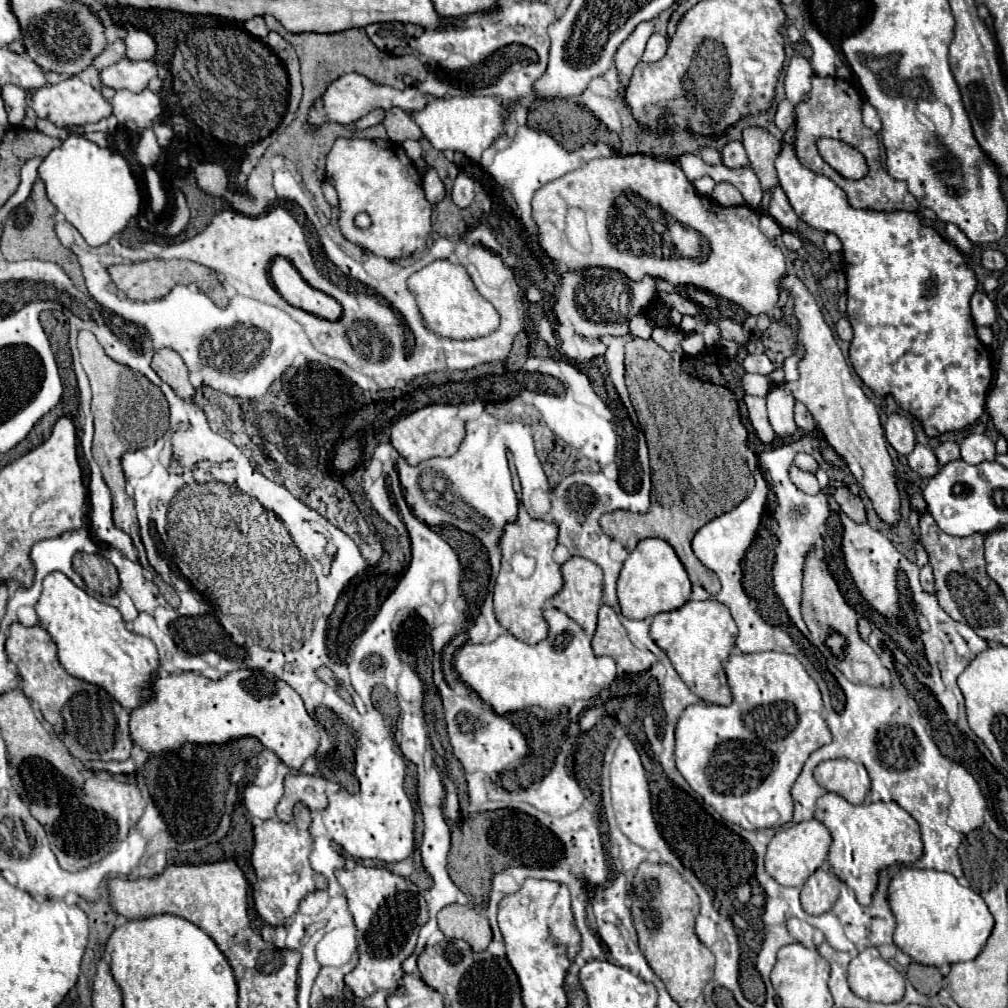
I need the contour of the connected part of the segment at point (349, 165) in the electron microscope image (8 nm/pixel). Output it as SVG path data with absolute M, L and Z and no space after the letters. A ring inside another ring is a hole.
M339 138L327 156L327 182L333 184L339 194L339 228L351 244L355 244L375 256L389 258L389 260L405 258L405 256L411 256L413 252L425 250L427 238L431 234L433 204L425 198L425 192L421 186L421 174L419 174L415 162L407 158L405 150L399 144L389 142L389 140ZM357 212L367 212L371 216L373 224L369 230L355 228L353 218Z

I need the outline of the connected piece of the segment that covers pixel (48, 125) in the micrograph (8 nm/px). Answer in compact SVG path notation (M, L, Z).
M37 118L35 120L37 124L37 130L45 132L47 136L53 136L53 138L59 138L59 140L65 140L65 136L69 136L69 129L59 128L51 122L51 120L43 120L43 118Z

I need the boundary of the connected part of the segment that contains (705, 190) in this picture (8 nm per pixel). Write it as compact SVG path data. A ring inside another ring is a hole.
M701 176L701 178L697 178L697 180L693 182L693 186L695 186L697 192L701 192L703 196L711 196L711 192L713 192L713 188L715 188L715 182L713 182L711 176Z

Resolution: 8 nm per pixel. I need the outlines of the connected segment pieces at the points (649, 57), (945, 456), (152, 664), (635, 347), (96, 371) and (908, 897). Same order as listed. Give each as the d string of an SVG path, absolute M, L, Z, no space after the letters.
M653 34L647 42L643 62L657 62L665 56L665 52L667 52L667 38L661 34Z
M943 442L943 444L939 444L939 448L935 450L935 454L937 454L941 466L945 466L945 464L961 458L959 456L959 446L955 442Z
M51 572L43 580L43 592L35 604L41 626L57 644L61 666L75 678L105 688L123 708L133 710L149 696L149 684L159 668L155 644L127 630L121 612L77 588L63 572Z
M631 338L625 344L625 380L649 446L653 480L651 508L645 514L615 510L603 514L599 524L607 536L619 540L629 552L645 538L669 542L691 582L715 596L721 584L693 554L691 540L701 526L739 506L755 488L745 460L747 430L739 418L739 404L729 388L703 382L683 372L679 360L651 338Z
M87 330L79 332L77 346L81 352L81 364L87 372L89 380L91 380L91 388L93 388L93 402L91 402L91 412L95 418L93 458L101 466L103 480L109 486L111 496L113 496L113 522L117 528L121 528L123 532L127 532L133 538L135 548L139 550L141 566L151 572L153 568L147 562L145 548L143 548L141 536L139 536L135 502L125 492L127 480L125 480L123 470L121 470L121 456L129 450L137 450L137 448L145 448L145 446L155 444L155 440L159 440L167 432L167 428L169 428L169 404L167 404L163 392L155 384L151 384L143 374L131 370L129 366L123 366L123 364L111 360L91 332L87 332Z
M901 868L891 880L889 904L897 918L893 934L897 948L915 962L937 968L977 958L995 924L985 900L977 892L959 886L955 876L937 870Z

